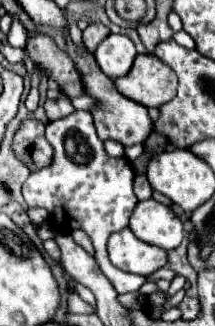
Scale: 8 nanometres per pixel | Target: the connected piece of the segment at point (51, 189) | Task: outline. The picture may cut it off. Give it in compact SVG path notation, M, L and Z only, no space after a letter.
M72 112L66 118L52 120L46 126L46 140L54 146L54 162L48 170L38 174L30 174L22 186L22 194L26 204L44 206L50 216L56 232L72 232L74 228L82 228L96 250L96 260L106 278L112 282L118 294L136 292L146 280L136 274L128 274L118 270L108 260L106 242L112 232L118 232L128 226L128 218L138 204L134 196L132 182L134 170L126 158L110 158L104 150L104 142L98 138L94 128L94 118L90 112Z

